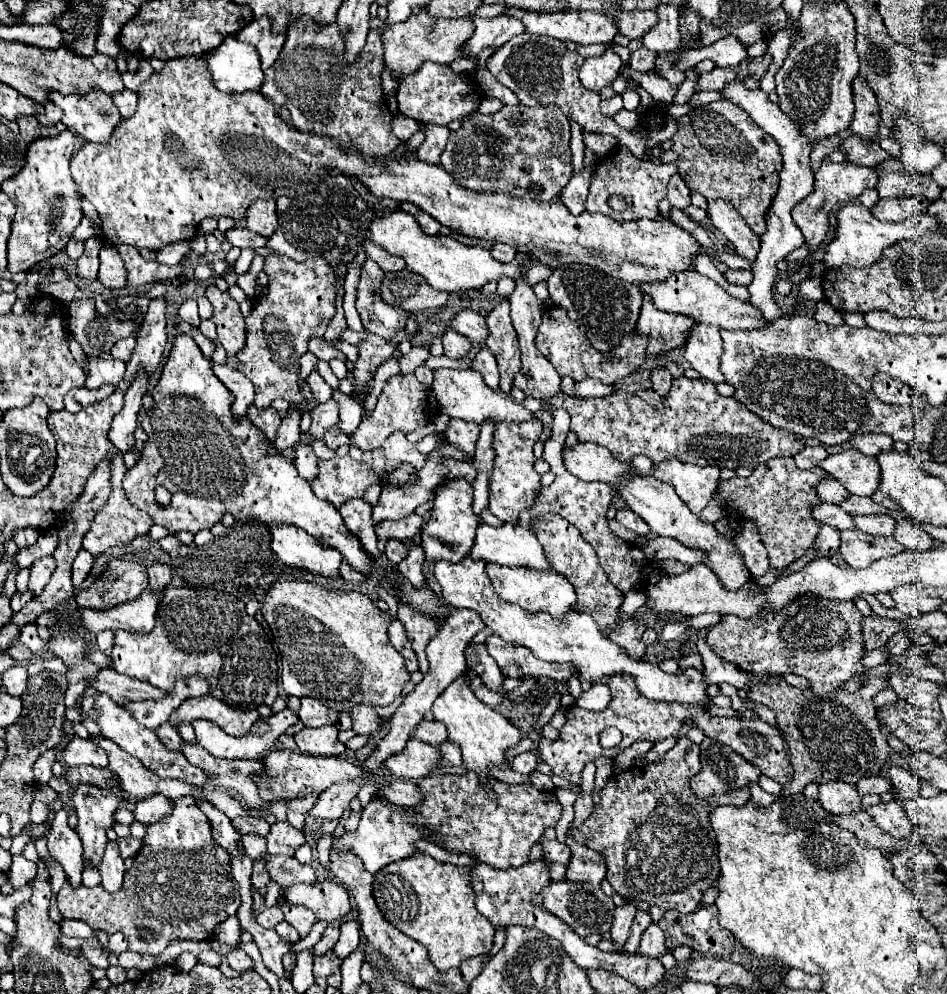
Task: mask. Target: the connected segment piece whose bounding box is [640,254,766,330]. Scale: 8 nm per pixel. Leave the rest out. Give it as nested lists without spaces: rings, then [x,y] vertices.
[[[700,254],[696,258],[694,270],[696,272],[678,272],[678,274],[672,274],[666,282],[640,284],[640,292],[648,294],[652,298],[652,302],[654,302],[656,308],[660,308],[664,312],[686,314],[694,322],[706,322],[706,324],[712,324],[712,326],[718,326],[718,328],[726,328],[726,330],[754,330],[754,328],[762,328],[762,324],[766,322],[764,316],[762,316],[762,312],[756,310],[756,306],[752,306],[750,302],[742,302],[742,300],[748,300],[748,288],[746,286],[728,284],[726,278],[722,276],[722,272],[712,264],[710,256],[706,256],[706,254]]]

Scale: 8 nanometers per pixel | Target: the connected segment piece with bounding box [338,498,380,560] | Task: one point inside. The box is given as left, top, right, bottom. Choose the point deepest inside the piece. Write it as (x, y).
(357, 514)

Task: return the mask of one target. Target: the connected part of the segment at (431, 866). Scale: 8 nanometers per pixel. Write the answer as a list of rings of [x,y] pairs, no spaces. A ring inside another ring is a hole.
[[[416,852],[376,872],[374,898],[390,924],[428,948],[428,956],[438,970],[460,966],[460,962],[484,956],[492,948],[494,928],[490,920],[476,910],[468,866],[460,868],[436,862],[432,856]]]

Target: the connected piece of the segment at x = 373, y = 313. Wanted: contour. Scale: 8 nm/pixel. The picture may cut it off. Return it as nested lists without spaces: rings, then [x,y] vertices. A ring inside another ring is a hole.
[[[366,258],[360,268],[356,310],[360,314],[364,328],[382,338],[390,338],[406,326],[408,312],[404,312],[402,308],[388,306],[382,300],[380,296],[382,282],[384,282],[384,272],[380,270],[378,264],[374,264],[372,258]]]

